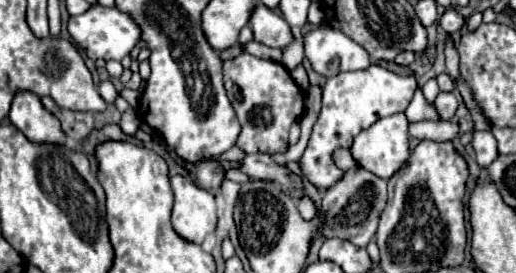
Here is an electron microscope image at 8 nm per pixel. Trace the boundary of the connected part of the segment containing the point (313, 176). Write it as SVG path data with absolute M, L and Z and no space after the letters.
M371 65L363 71L347 71L329 77L327 83L323 85L321 113L313 125L309 145L299 159L301 175L319 191L327 191L337 181L341 181L345 171L341 171L335 165L333 153L341 147L351 149L353 139L361 133L361 129L371 127L379 117L405 111L409 101L413 99L415 89L417 89L415 75L397 75L379 65Z

